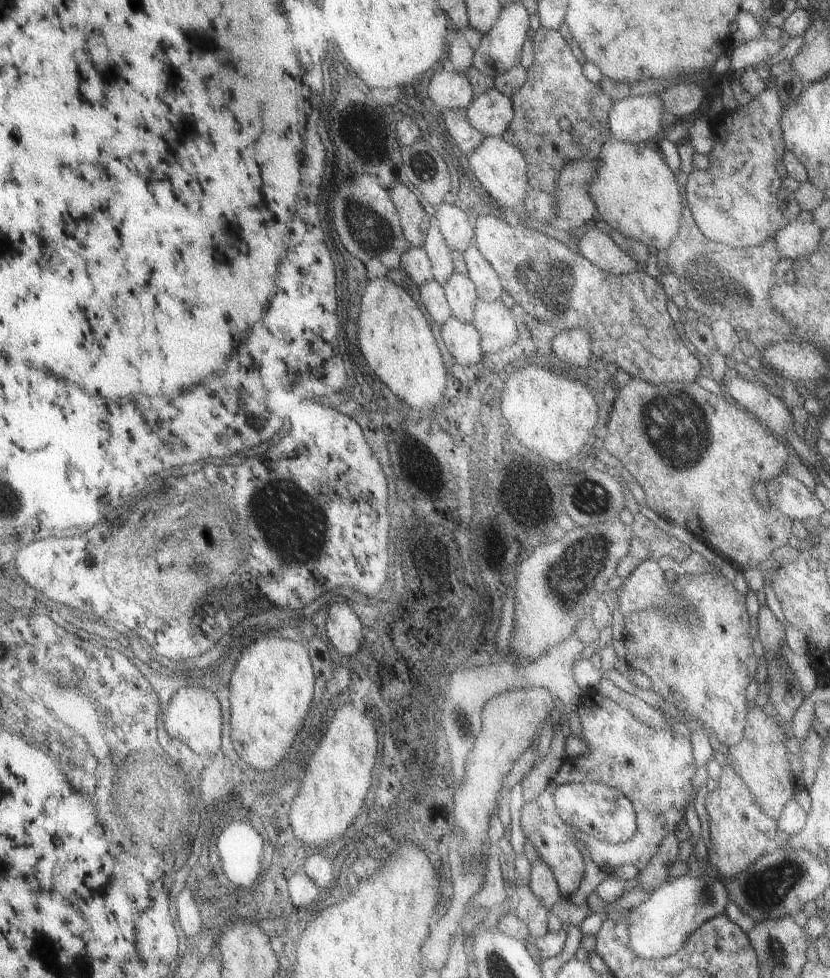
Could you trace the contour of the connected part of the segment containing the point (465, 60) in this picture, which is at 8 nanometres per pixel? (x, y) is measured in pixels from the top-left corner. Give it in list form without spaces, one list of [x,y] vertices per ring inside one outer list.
[[[469,24],[467,28],[455,28],[453,40],[446,46],[446,67],[457,74],[465,74],[472,66],[473,51],[477,48],[481,35],[477,30],[469,28]]]

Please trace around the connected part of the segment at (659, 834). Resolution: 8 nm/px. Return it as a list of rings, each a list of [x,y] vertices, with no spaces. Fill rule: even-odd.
[[[593,694],[592,700],[593,712],[587,710],[589,706],[576,708],[581,720],[580,737],[587,746],[587,752],[574,759],[565,756],[558,772],[553,774],[541,794],[524,802],[519,811],[523,836],[549,868],[563,896],[573,894],[579,886],[587,860],[609,875],[623,864],[631,864],[638,871],[645,868],[663,837],[675,831],[679,820],[683,819],[685,808],[690,806],[689,802],[696,795],[691,782],[696,766],[693,764],[690,740],[685,734],[673,728],[655,730],[602,694]],[[583,781],[613,787],[629,800],[636,816],[636,829],[629,840],[620,844],[603,843],[573,826],[567,826],[557,816],[552,802],[555,787]]]

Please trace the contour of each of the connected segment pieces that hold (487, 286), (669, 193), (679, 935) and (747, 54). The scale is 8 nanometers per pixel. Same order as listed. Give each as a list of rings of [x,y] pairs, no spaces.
[[[470,242],[462,252],[467,278],[474,284],[476,296],[484,301],[497,301],[503,291],[495,271]]]
[[[609,137],[594,160],[595,174],[587,182],[587,194],[599,218],[646,247],[666,249],[679,230],[683,204],[677,181],[660,150],[651,143],[631,144]]]
[[[681,875],[673,880],[664,880],[641,904],[633,906],[629,914],[623,916],[629,951],[645,960],[673,954],[697,926],[714,916],[730,913],[730,910],[730,900],[723,880],[707,875],[699,878]]]
[[[762,35],[757,36],[731,50],[729,69],[741,73],[746,68],[756,68],[763,65],[767,56],[775,54],[780,48],[779,41],[767,40]]]

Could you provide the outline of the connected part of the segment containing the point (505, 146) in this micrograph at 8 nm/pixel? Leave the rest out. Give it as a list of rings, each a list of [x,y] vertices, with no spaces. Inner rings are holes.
[[[486,136],[483,142],[467,156],[471,172],[482,190],[497,201],[501,208],[520,214],[521,204],[530,186],[528,184],[525,160],[517,148],[505,142],[500,136]]]

